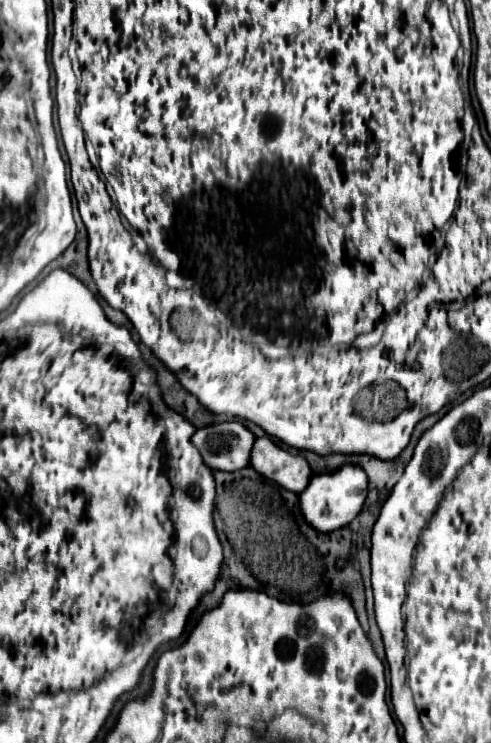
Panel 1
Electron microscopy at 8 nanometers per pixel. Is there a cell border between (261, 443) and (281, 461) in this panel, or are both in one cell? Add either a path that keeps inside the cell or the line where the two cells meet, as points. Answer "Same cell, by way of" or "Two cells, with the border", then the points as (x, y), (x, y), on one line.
Same cell, by way of (270, 451)

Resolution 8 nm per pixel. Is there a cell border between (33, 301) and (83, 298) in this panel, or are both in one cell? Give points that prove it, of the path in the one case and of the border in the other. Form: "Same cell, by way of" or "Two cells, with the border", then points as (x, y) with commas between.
Same cell, by way of (58, 295)

